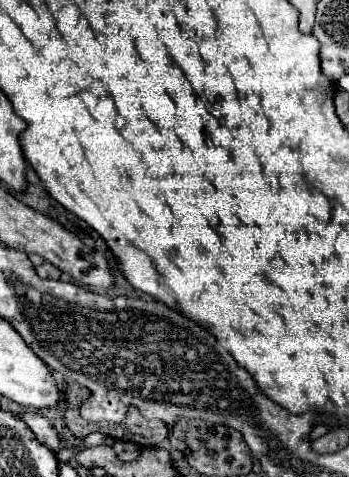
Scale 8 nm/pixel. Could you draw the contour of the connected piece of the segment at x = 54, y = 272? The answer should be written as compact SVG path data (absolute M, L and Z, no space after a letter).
M43 263L43 265L37 267L37 275L41 279L59 279L61 277L61 271L55 265L51 265L51 263Z

